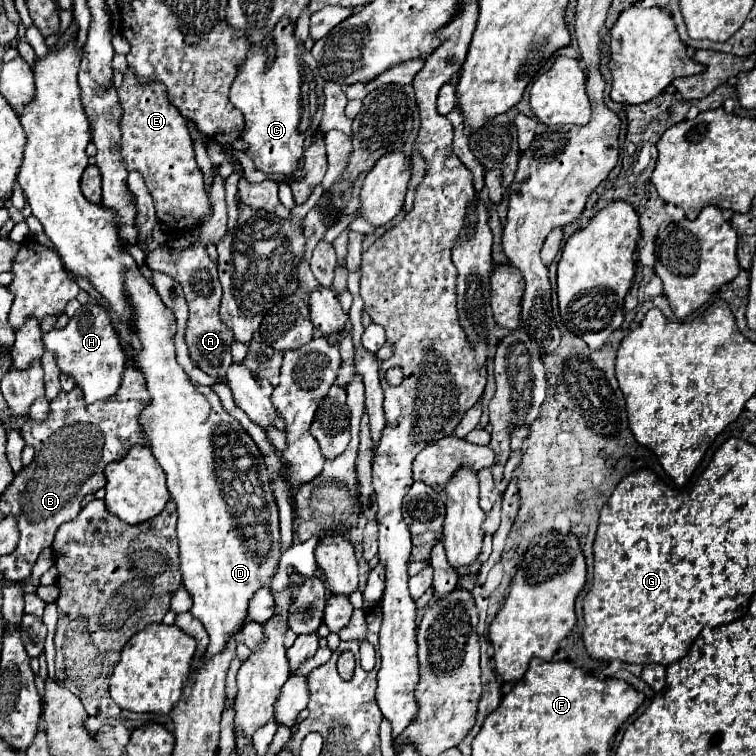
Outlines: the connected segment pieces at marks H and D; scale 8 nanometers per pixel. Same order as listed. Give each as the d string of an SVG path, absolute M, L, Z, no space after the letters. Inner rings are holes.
M97 303L83 305L69 319L69 325L65 329L53 329L49 333L43 333L43 343L45 349L55 353L59 369L71 375L75 379L75 385L83 389L87 403L109 399L119 389L125 371L125 351L105 307Z
M75 37L63 45L63 47L57 47L57 49L51 49L43 59L37 59L35 65L33 65L33 77L35 77L35 99L23 107L21 115L19 115L19 121L27 133L27 147L25 147L25 159L23 159L23 165L19 169L19 175L17 175L17 183L21 185L25 197L27 197L27 203L29 207L33 209L33 215L41 221L43 225L43 231L45 235L55 243L57 251L59 251L59 257L65 265L65 269L73 275L81 275L85 279L89 279L93 283L93 287L109 301L111 305L111 311L115 315L119 315L123 319L123 323L137 333L137 337L141 339L143 343L143 351L137 351L135 353L135 367L139 367L139 371L143 371L145 379L147 379L147 391L151 393L151 405L145 407L143 415L141 415L141 423L143 423L143 431L147 433L149 437L149 443L151 443L151 451L155 455L155 459L159 461L159 465L163 467L165 475L167 475L167 489L171 493L171 499L177 503L177 513L179 513L179 521L177 521L177 535L179 535L179 549L181 549L181 573L183 573L183 585L187 587L187 591L191 593L193 597L193 607L191 607L191 613L205 625L207 633L209 633L209 645L207 645L207 651L205 655L207 657L213 657L217 653L223 651L227 639L235 633L239 633L239 629L243 627L245 619L247 619L247 607L249 607L249 601L251 601L251 595L255 595L255 591L263 585L267 585L271 581L271 577L275 575L277 571L277 563L279 563L279 557L281 557L281 549L279 549L279 515L277 515L277 505L275 505L275 497L273 497L273 489L271 489L271 481L269 481L269 471L265 467L265 461L263 461L263 455L259 451L259 447L255 445L255 441L247 435L247 431L223 409L219 397L213 393L211 387L203 387L199 383L193 383L187 373L183 371L183 367L177 363L177 357L175 357L175 343L173 343L173 337L175 337L175 317L173 313L165 307L165 303L159 299L157 291L141 277L139 269L137 269L137 263L133 261L133 257L121 247L119 243L119 235L117 235L117 227L113 225L115 221L115 215L111 209L105 209L101 205L95 205L95 203L89 203L81 189L79 189L79 181L81 181L81 173L85 171L85 167L89 165L89 157L85 153L87 145L91 143L91 123L89 123L89 117L85 113L85 107L81 103L81 89L77 85L77 71L79 71L79 63L81 63L81 53L83 53L83 47L79 47L75 43Z

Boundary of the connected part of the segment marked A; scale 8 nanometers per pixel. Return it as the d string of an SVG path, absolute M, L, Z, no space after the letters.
M195 241L187 249L163 247L163 249L157 249L155 253L149 253L147 267L151 271L159 271L159 273L173 277L173 281L177 281L183 287L185 299L189 305L189 321L187 321L185 341L189 345L191 361L207 375L217 377L217 379L225 379L227 367L233 363L231 345L235 339L233 339L233 331L219 317L221 283L217 277L217 263L207 255L205 247L199 241Z

